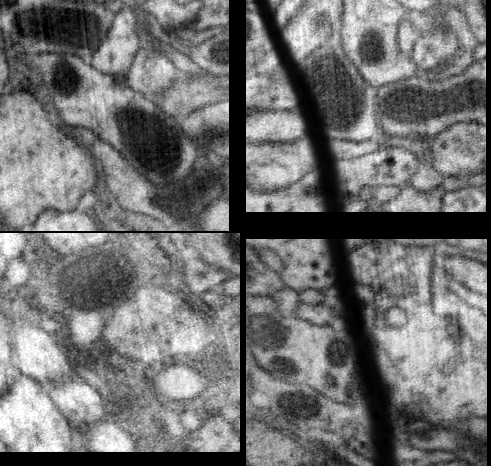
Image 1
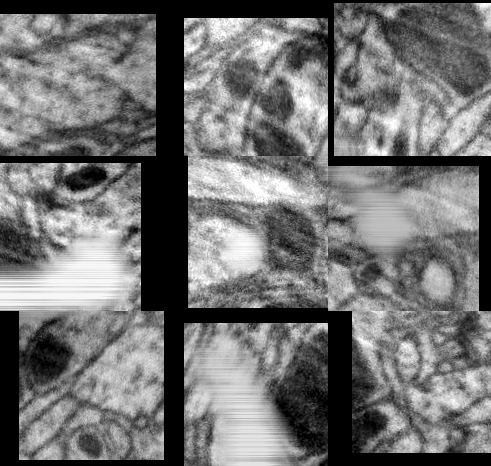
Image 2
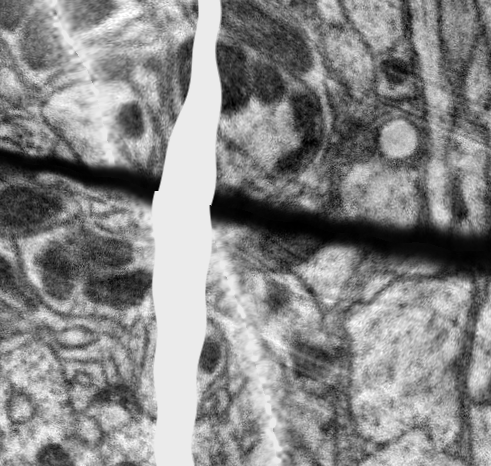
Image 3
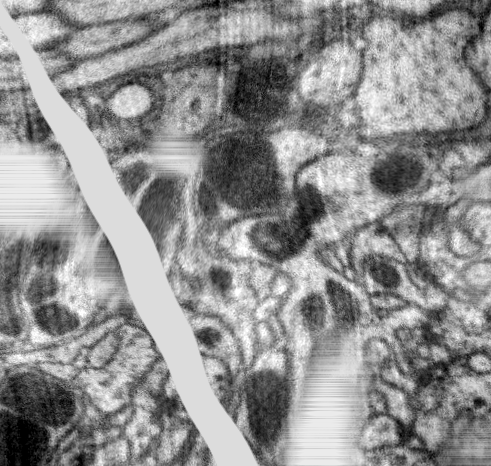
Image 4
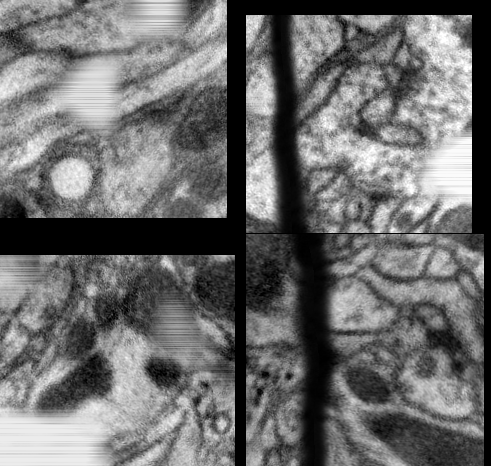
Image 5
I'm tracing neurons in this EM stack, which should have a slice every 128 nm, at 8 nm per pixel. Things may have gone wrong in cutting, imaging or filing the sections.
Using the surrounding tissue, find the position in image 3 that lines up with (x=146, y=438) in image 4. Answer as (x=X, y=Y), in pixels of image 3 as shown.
(x=13, y=132)

